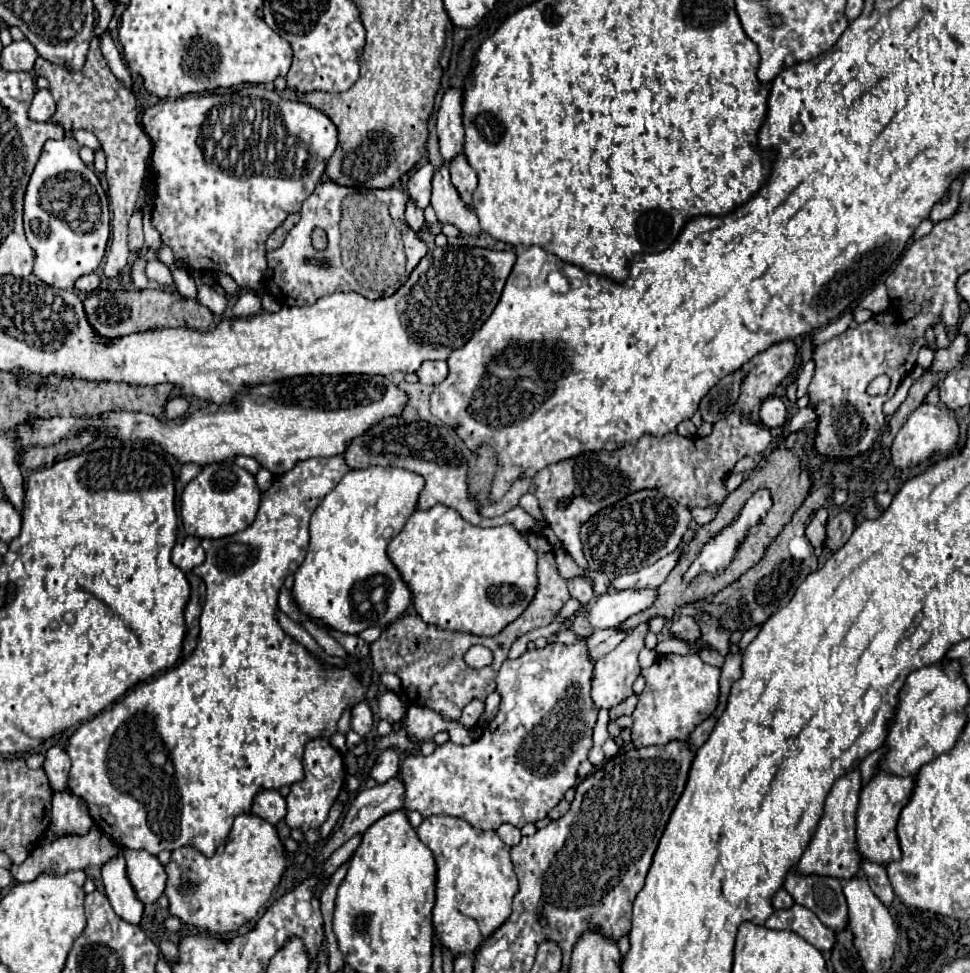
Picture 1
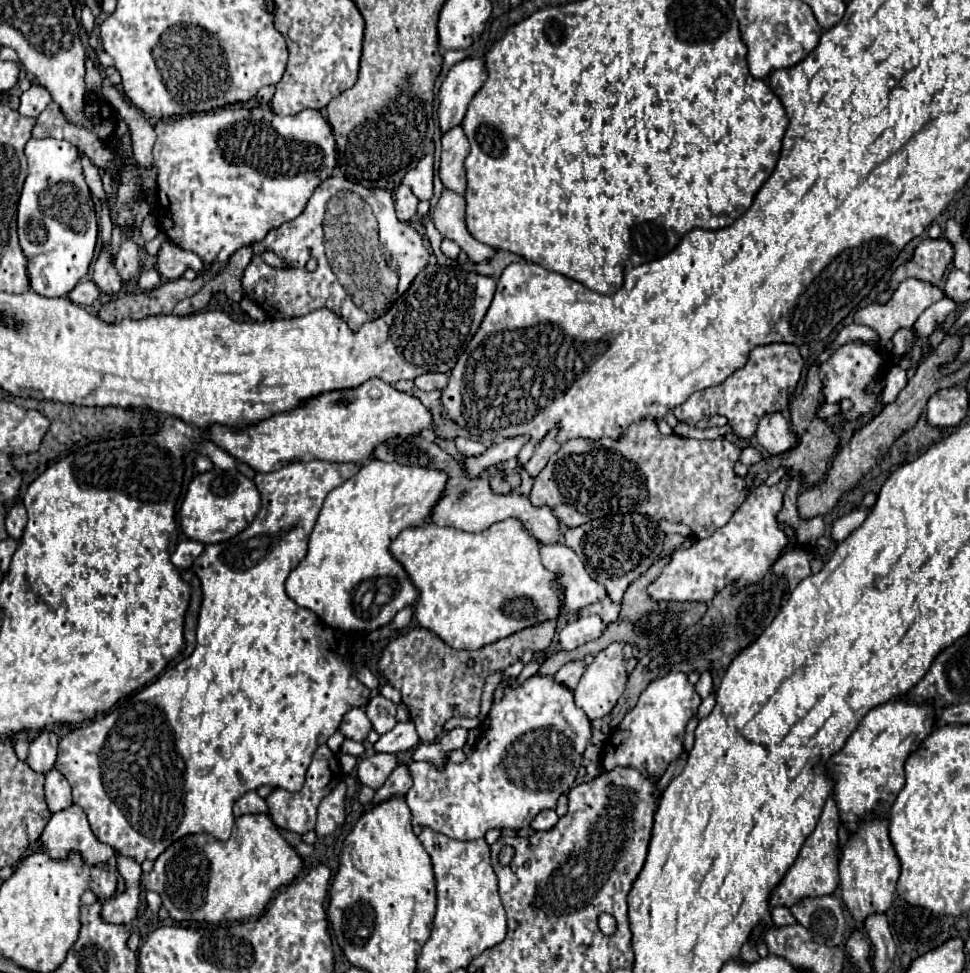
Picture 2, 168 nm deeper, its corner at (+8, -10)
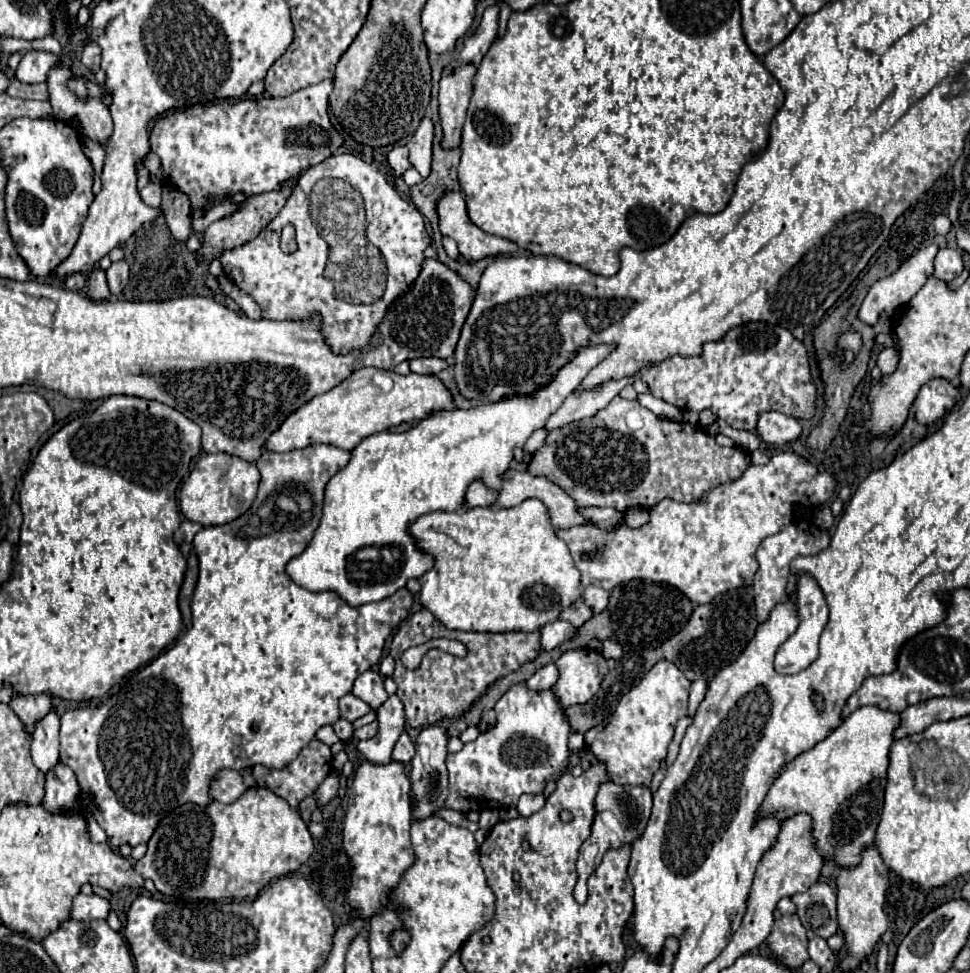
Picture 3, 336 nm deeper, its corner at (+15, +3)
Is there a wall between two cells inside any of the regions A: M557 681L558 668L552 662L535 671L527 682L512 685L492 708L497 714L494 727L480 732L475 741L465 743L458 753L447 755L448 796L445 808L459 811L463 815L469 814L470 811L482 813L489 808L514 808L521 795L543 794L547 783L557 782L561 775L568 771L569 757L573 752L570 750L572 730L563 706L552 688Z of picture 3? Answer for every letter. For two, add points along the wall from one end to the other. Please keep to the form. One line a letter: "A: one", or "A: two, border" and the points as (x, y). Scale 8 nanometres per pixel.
A: two, border (525, 684), (538, 691), (544, 688), (551, 688)

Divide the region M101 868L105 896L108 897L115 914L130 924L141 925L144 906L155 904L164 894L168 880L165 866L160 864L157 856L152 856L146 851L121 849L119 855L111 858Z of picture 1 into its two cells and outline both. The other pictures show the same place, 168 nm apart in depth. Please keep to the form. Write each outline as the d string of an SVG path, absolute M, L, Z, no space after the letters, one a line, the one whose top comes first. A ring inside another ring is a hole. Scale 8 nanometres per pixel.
M121 849L126 859L126 872L138 899L143 904L155 904L166 889L165 866L160 864L157 856L146 851Z
M119 853L101 868L105 896L108 897L115 914L130 924L141 925L145 904L138 899L136 890L128 879L124 855Z

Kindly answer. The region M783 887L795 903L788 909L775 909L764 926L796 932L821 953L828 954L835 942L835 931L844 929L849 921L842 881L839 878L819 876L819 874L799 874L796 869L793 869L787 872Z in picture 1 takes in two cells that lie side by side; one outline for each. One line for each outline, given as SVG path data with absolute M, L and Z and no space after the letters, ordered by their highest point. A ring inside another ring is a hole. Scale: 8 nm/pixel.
M793 869L787 872L783 887L795 903L812 910L832 931L840 931L848 924L847 902L839 878L799 874Z
M797 903L788 909L775 909L764 926L796 932L824 955L831 951L835 942L835 931L822 924L812 910Z

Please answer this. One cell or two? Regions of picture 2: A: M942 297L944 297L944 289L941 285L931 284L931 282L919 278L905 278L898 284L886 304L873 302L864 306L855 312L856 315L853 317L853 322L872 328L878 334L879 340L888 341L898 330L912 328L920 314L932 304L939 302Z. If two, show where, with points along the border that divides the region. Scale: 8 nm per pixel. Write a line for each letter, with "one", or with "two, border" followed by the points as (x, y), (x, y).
A: one

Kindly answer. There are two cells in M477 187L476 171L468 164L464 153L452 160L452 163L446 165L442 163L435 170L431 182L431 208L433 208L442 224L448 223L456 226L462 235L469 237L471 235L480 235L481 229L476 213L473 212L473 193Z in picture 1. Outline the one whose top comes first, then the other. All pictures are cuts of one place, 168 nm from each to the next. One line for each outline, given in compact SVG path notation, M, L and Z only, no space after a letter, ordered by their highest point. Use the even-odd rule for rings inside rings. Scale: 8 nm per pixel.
M464 153L459 154L447 166L449 166L451 182L455 186L462 201L464 201L464 205L468 209L473 209L473 193L477 187L476 171L468 164Z
M442 163L434 172L431 182L431 208L442 224L453 224L466 237L480 235L476 213L464 205L451 182L449 166L446 163Z

